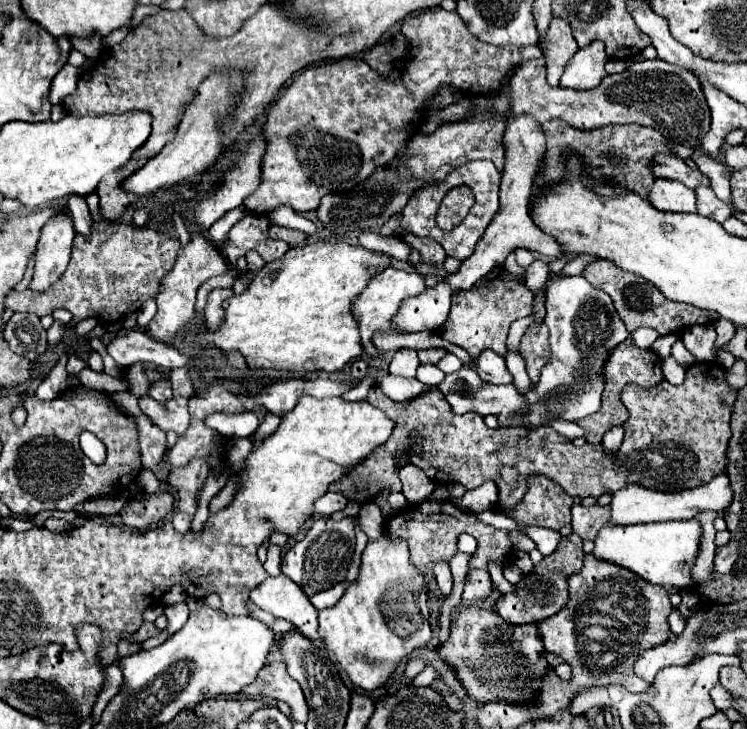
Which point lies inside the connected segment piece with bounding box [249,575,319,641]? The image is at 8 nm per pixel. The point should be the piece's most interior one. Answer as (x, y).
(278, 595)

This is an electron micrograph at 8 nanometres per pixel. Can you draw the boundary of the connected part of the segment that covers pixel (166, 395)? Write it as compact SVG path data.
M161 379L161 381L153 383L151 389L149 389L149 395L151 395L155 401L165 403L165 401L171 399L173 395L171 383L169 383L167 379Z

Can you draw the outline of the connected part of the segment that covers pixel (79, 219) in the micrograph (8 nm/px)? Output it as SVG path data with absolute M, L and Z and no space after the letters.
M69 197L67 199L67 207L73 215L73 221L75 221L75 231L83 237L89 237L91 235L91 225L93 225L93 219L89 215L89 209L87 209L87 203L83 197Z

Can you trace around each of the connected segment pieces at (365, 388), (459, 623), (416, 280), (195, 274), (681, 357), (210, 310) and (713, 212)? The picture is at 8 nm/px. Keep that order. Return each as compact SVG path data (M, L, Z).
M365 376L360 382L358 382L352 389L345 392L341 397L346 401L360 401L363 400L371 387L375 384L374 378Z
M479 605L461 609L457 621L451 623L451 637L447 643L441 645L439 655L457 669L457 675L463 681L463 685L467 687L469 695L477 701L483 701L483 703L489 703L489 701L519 701L519 703L531 701L531 699L535 699L535 695L539 691L541 677L549 671L549 665L545 661L543 641L541 641L535 625L511 625L511 623L503 621L495 611L479 607Z
M385 269L381 275L373 277L369 287L365 287L365 291L355 299L353 315L359 321L363 349L369 357L373 357L373 359L383 359L385 357L383 351L377 351L377 347L373 347L373 335L375 333L401 333L399 329L395 329L393 317L397 315L397 309L401 307L403 299L417 297L417 295L423 293L425 277L427 275L423 275L423 273L407 273L407 271L399 271L399 269Z
M193 233L191 241L179 249L179 257L177 257L173 271L169 271L161 281L159 293L155 297L157 313L147 327L151 337L165 345L173 345L173 341L183 333L185 325L193 319L195 293L197 293L199 285L203 281L207 281L209 277L217 277L217 275L225 275L225 273L229 273L229 267L227 267L227 261L223 259L223 255L219 253L219 249L215 245L211 245L201 233Z
M681 339L673 345L671 355L673 355L673 359L675 359L679 365L693 365L693 363L695 363L695 357L685 349L685 345L683 345Z
M214 289L208 295L204 312L205 325L208 329L214 331L220 326L224 317L222 303L233 295L232 289Z
M697 187L697 213L705 215L709 219L715 219L717 223L723 223L725 219L729 219L731 211L729 205L723 203L721 199L717 199L717 195L713 193L713 189L709 187Z

